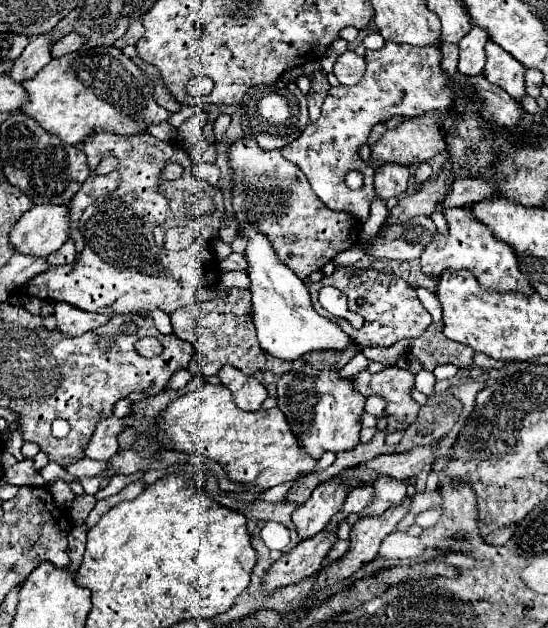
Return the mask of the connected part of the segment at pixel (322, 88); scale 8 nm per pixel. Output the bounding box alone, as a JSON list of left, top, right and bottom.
[306,71,330,121]

